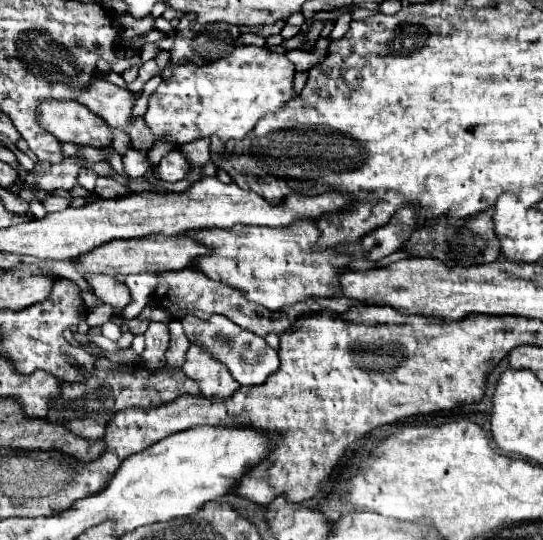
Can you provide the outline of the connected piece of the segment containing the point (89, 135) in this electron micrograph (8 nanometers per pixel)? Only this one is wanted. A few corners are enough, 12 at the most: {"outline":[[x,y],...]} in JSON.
{"outline":[[43,99],[39,127],[103,149],[109,125],[77,101]]}

